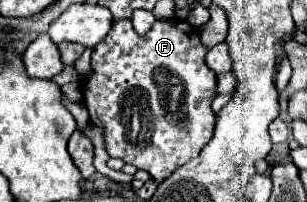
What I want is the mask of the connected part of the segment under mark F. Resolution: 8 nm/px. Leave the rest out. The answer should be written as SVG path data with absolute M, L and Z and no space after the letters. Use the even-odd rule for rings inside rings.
M130 19L112 25L104 41L92 51L92 75L84 83L84 105L90 111L90 121L104 129L110 157L148 171L154 181L164 181L204 149L216 125L216 115L212 111L216 73L206 65L206 53L208 49L200 43L198 29L180 19L156 21L146 35L138 35Z

